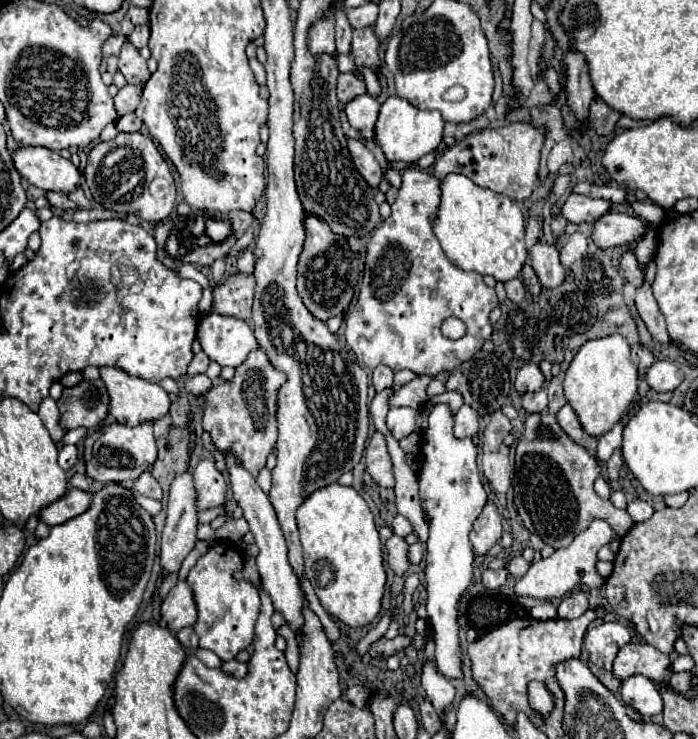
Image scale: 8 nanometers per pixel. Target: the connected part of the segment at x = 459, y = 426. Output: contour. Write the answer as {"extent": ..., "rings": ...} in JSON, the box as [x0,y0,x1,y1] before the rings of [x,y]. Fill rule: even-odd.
{"extent":[453,405,479,439],"rings":[[[463,405],[457,411],[457,415],[455,415],[455,425],[453,425],[455,437],[459,437],[459,439],[463,439],[463,437],[475,437],[477,431],[479,431],[477,413],[469,405]]]}

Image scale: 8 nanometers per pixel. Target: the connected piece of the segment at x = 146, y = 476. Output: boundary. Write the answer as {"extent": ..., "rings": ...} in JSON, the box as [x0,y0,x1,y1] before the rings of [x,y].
{"extent":[133,471,161,499],"rings":[[[145,471],[135,483],[133,483],[133,491],[145,495],[145,497],[151,497],[151,499],[161,499],[161,487],[157,485],[157,481],[151,477],[149,471]]]}

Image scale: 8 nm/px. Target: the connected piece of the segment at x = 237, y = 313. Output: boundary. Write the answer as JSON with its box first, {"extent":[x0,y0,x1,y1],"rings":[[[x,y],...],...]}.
{"extent":[213,273,255,321],"rings":[[[231,273],[223,283],[213,287],[213,311],[219,315],[251,321],[251,305],[255,295],[255,275]]]}

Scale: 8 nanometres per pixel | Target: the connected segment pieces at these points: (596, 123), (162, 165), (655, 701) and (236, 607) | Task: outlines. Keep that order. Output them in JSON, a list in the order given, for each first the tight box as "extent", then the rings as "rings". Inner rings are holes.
[{"extent":[589,97,621,135],"rings":[[[595,97],[589,109],[589,123],[597,131],[597,135],[609,135],[615,131],[617,121],[621,119],[621,113],[611,109],[601,97]]]},{"extent":[83,133,175,223],"rings":[[[119,133],[115,139],[95,145],[89,151],[83,177],[93,199],[113,213],[131,213],[149,223],[159,223],[169,217],[175,205],[171,169],[157,145],[143,133]]]},{"extent":[621,675,663,717],"rings":[[[633,675],[621,685],[623,703],[637,709],[645,717],[659,715],[663,711],[663,699],[655,687],[655,683],[643,675]]]},{"extent":[187,543,261,661],"rings":[[[217,543],[187,575],[187,583],[195,593],[195,603],[199,609],[199,619],[193,625],[195,633],[199,635],[199,647],[213,651],[221,661],[235,659],[235,655],[253,641],[253,627],[261,609],[259,591],[245,581],[233,579],[233,571],[239,571],[241,567],[241,553],[233,545]]]}]

